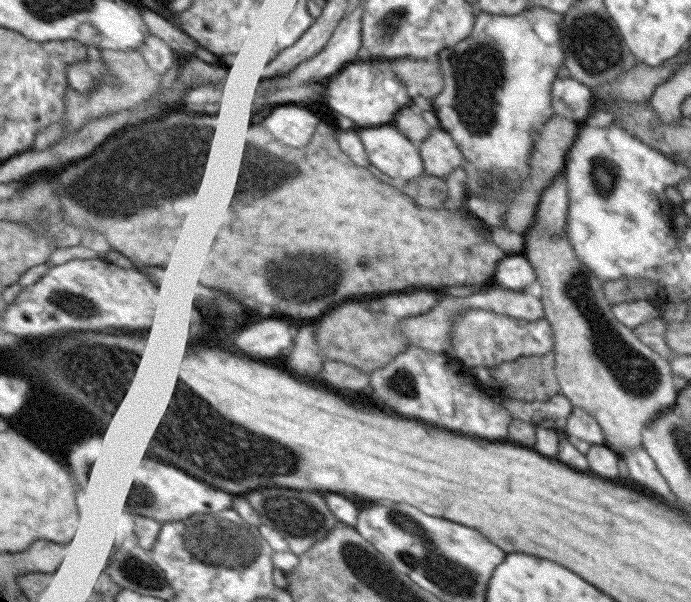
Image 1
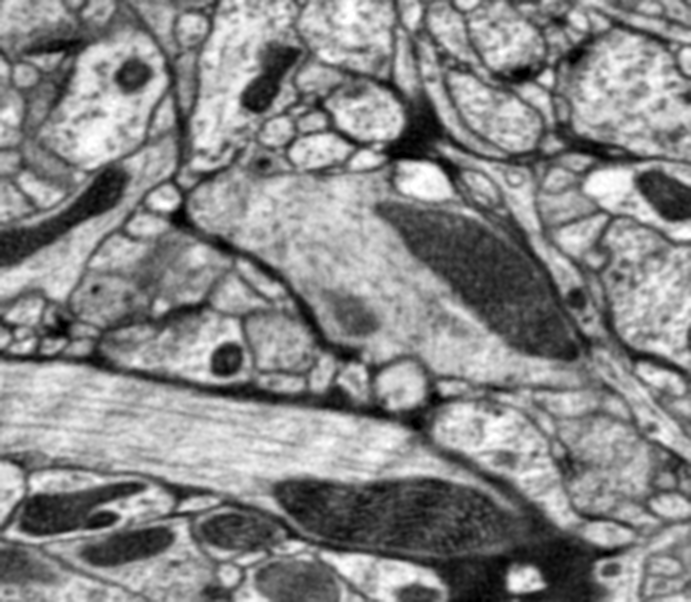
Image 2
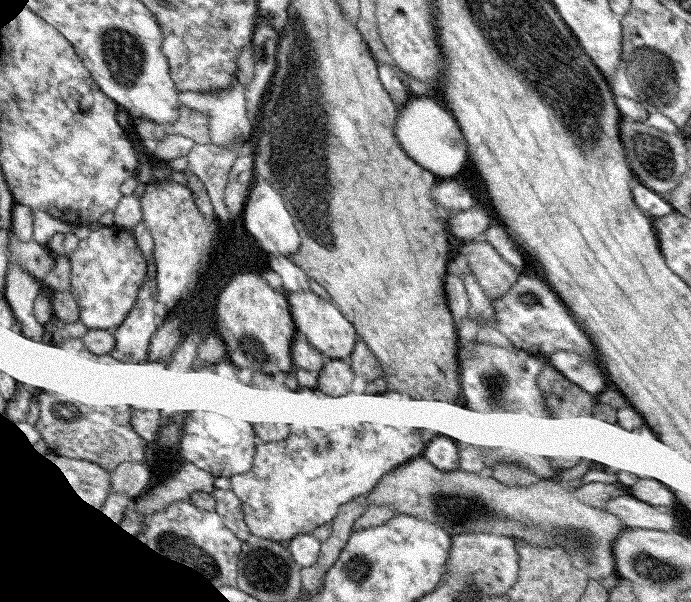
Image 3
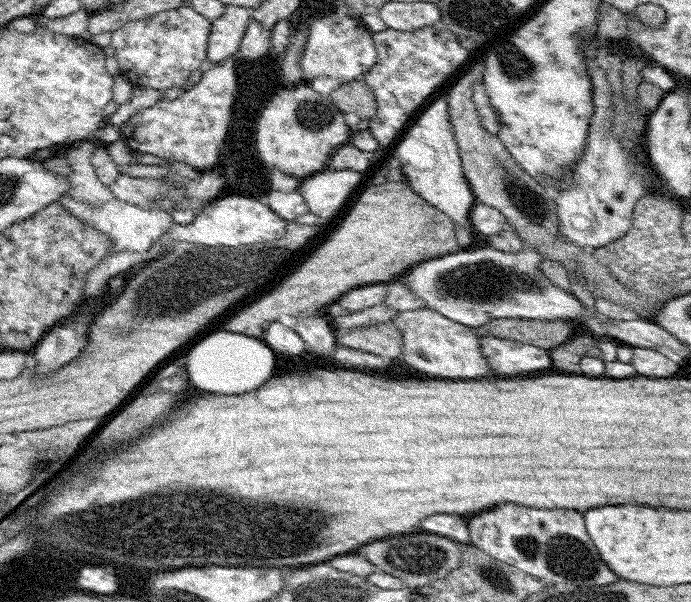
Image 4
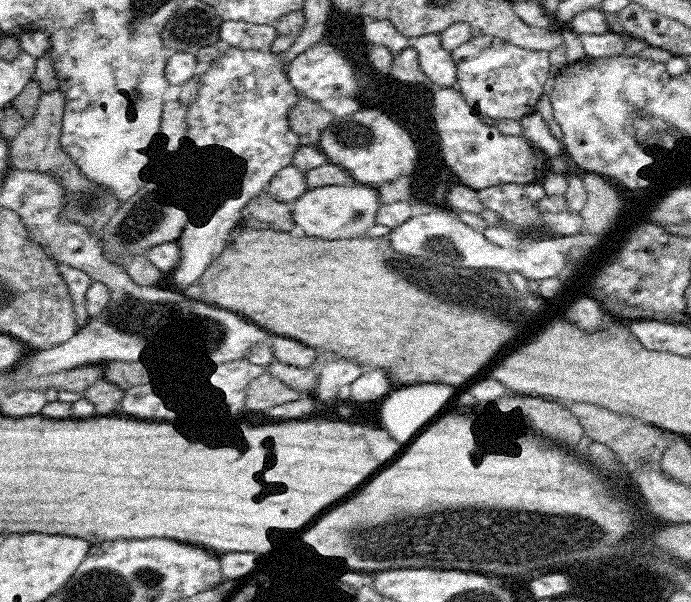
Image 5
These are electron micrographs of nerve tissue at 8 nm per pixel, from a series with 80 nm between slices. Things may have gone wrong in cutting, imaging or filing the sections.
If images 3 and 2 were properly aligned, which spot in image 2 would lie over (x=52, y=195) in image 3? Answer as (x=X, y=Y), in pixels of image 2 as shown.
(x=601, y=54)

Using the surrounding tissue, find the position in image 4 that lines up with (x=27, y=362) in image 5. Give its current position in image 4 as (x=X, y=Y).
(x=642, y=328)

